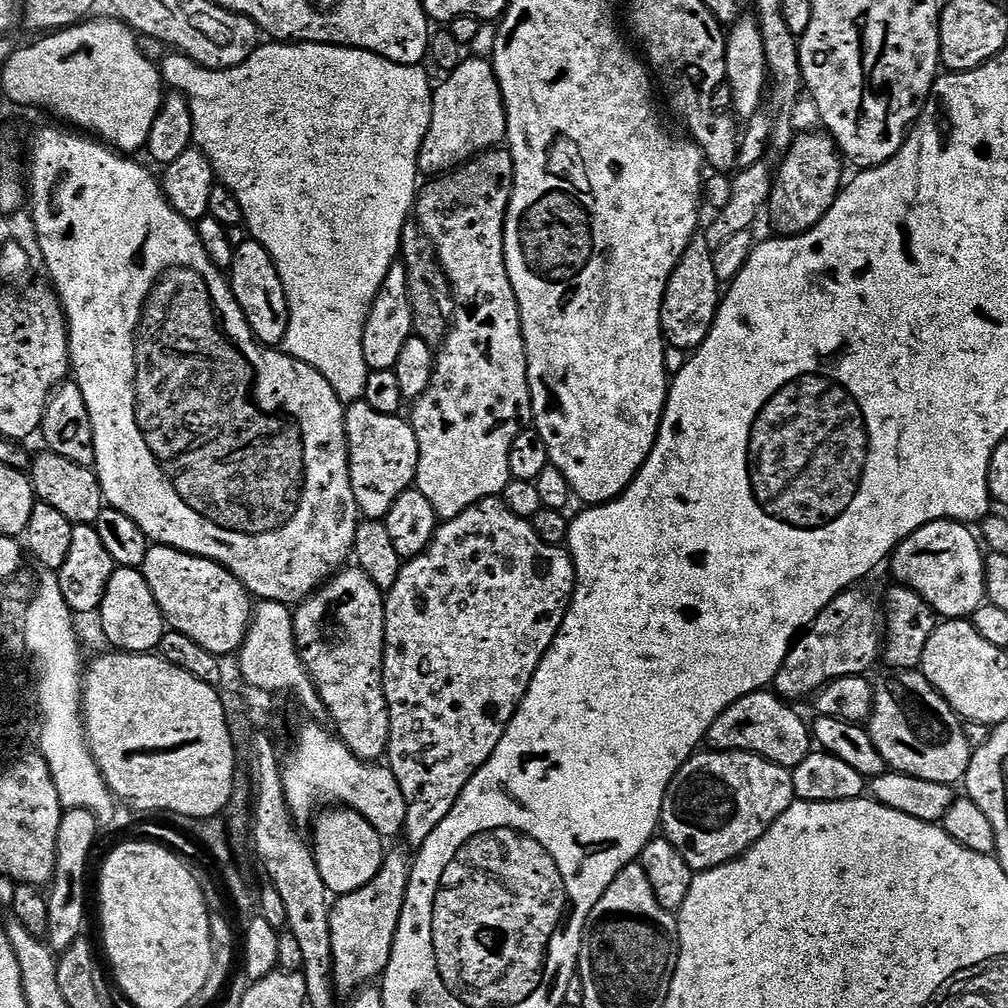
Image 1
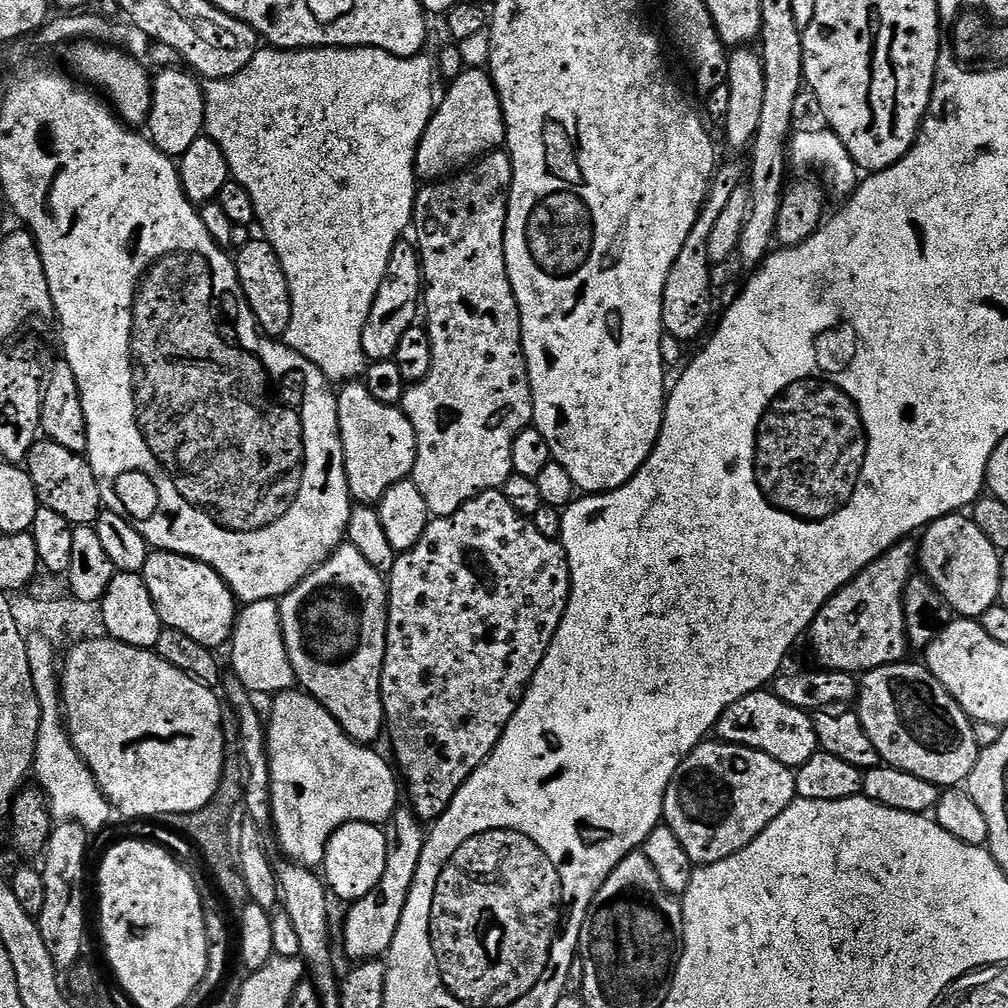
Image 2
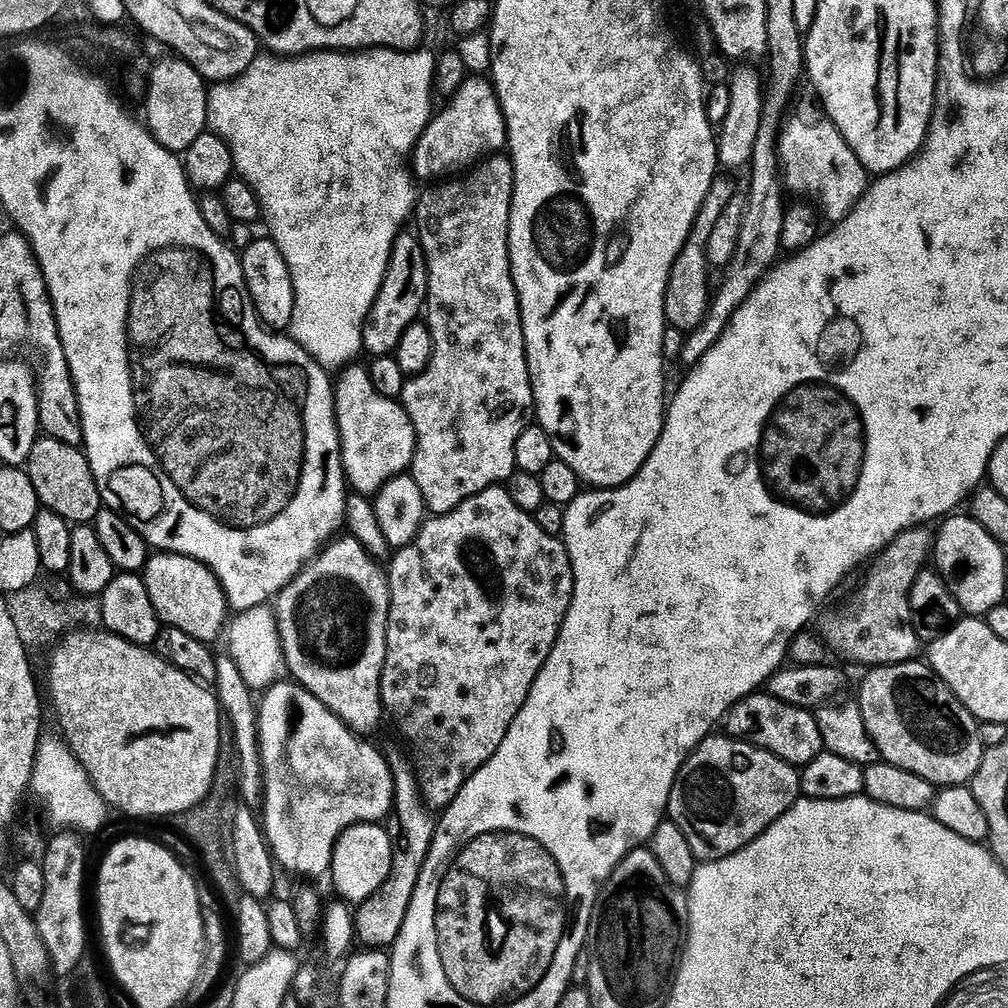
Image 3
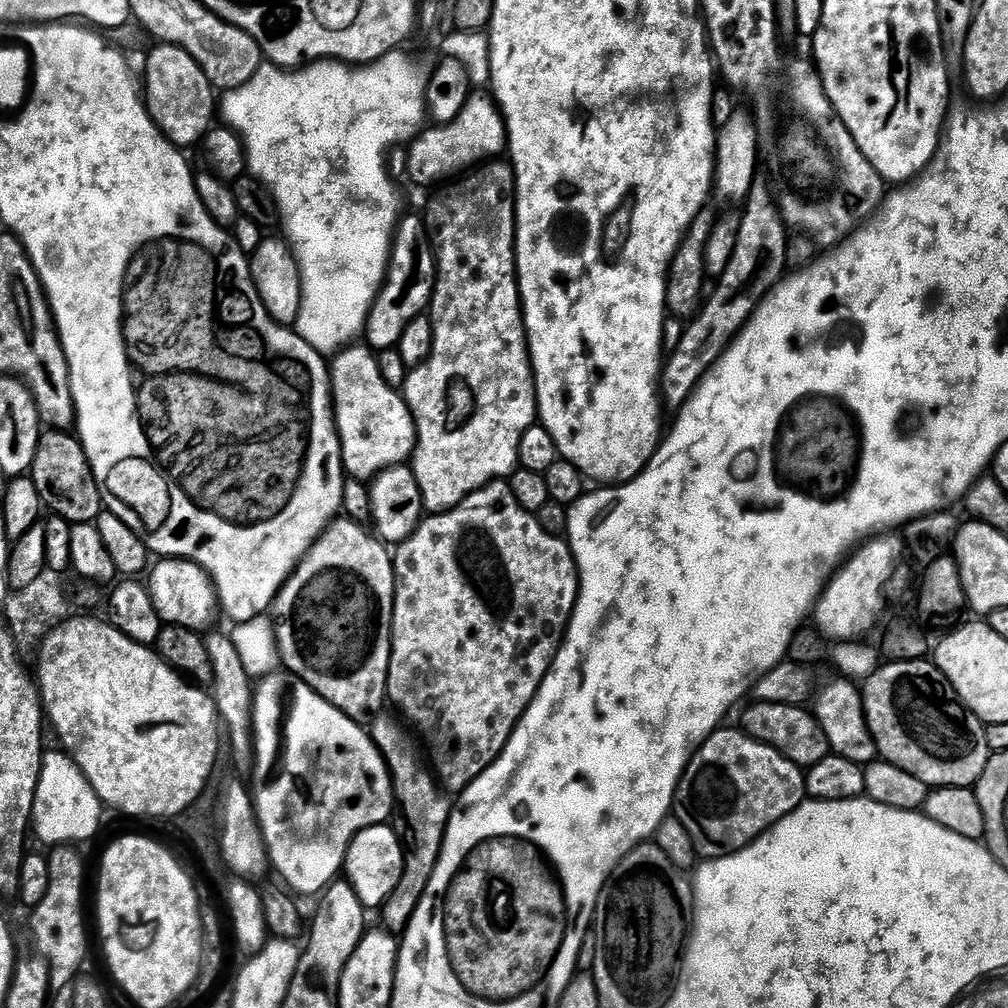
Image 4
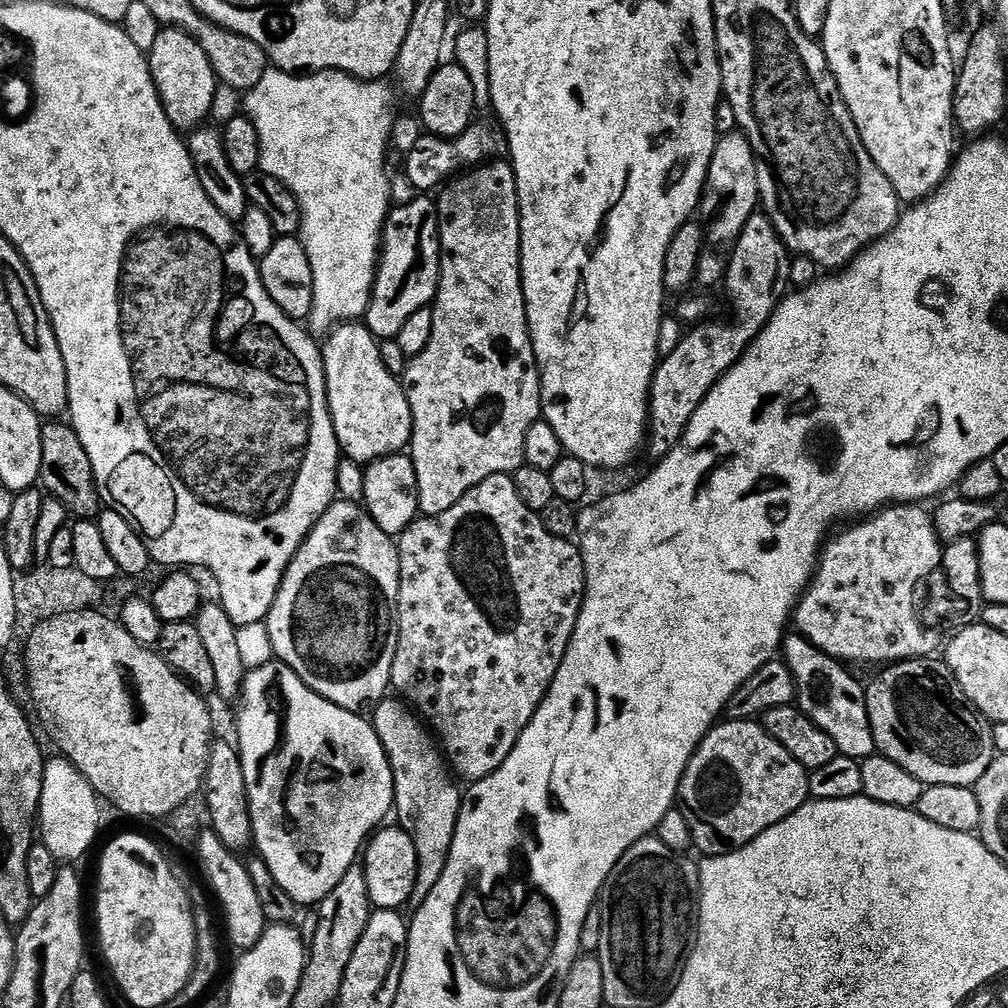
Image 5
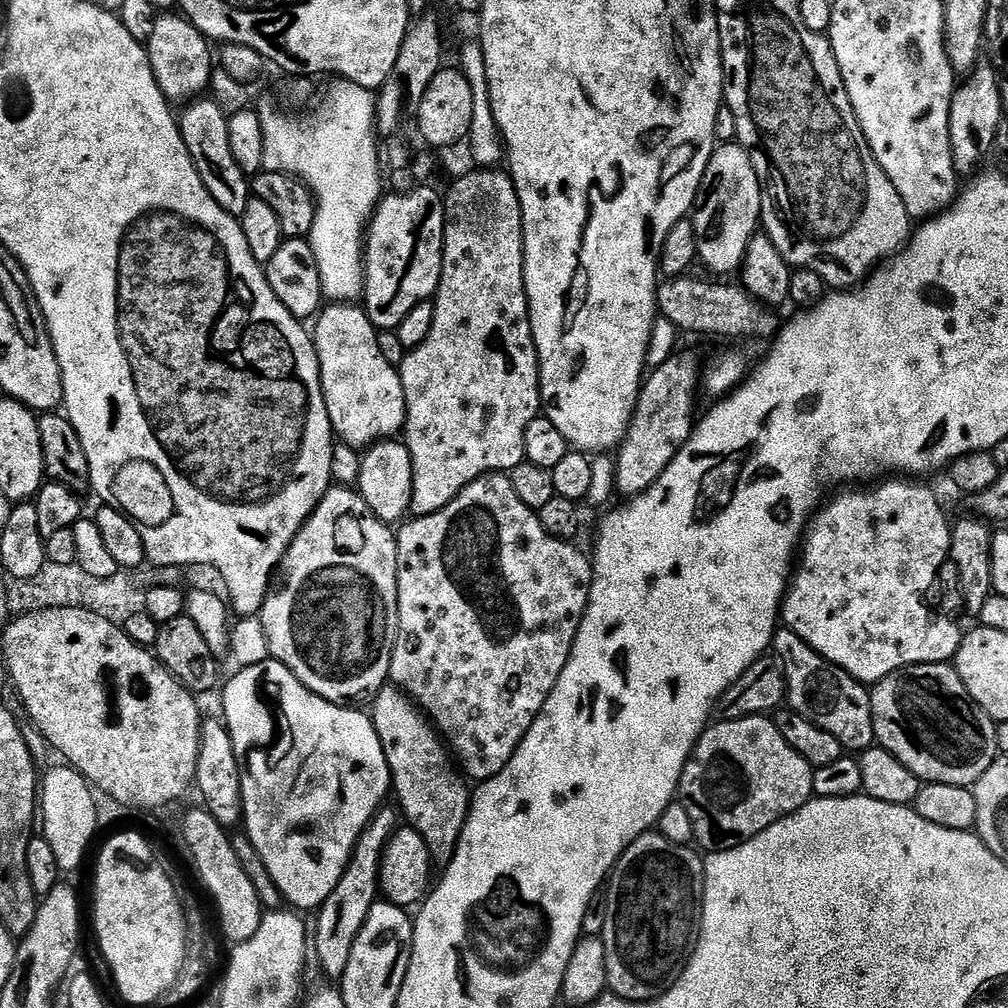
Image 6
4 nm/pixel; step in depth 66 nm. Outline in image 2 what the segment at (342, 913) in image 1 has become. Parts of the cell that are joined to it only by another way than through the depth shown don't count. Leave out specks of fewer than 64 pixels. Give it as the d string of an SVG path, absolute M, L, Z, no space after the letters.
M397 807L394 812L396 837L388 841L388 857L386 858L386 874L366 898L351 901L348 917L344 920L344 948L352 962L367 962L383 957L392 947L416 871L422 858L426 828L416 817L411 807Z

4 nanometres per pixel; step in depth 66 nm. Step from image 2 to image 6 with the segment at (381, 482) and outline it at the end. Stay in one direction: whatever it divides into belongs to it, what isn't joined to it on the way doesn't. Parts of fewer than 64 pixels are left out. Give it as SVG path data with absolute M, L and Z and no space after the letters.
M332 302L315 317L315 324L314 343L320 367L320 385L335 439L355 450L367 450L382 440L399 437L408 416L400 373L397 365L382 358L382 350L378 350L376 341L378 329L370 322L368 313L352 302Z

